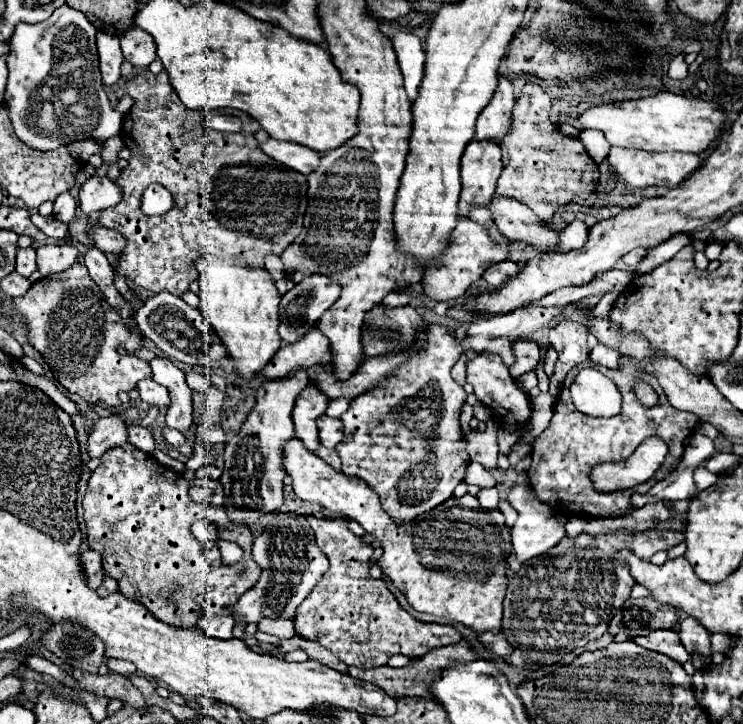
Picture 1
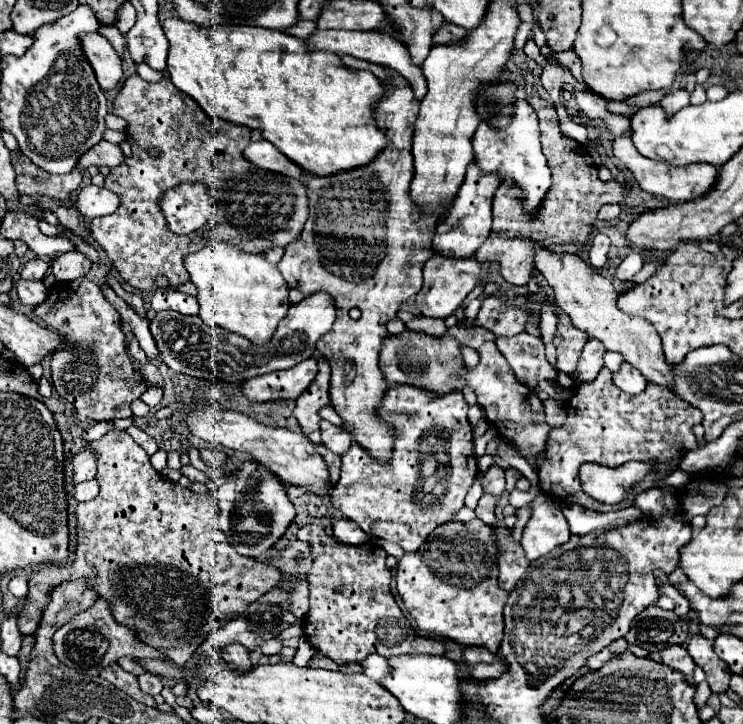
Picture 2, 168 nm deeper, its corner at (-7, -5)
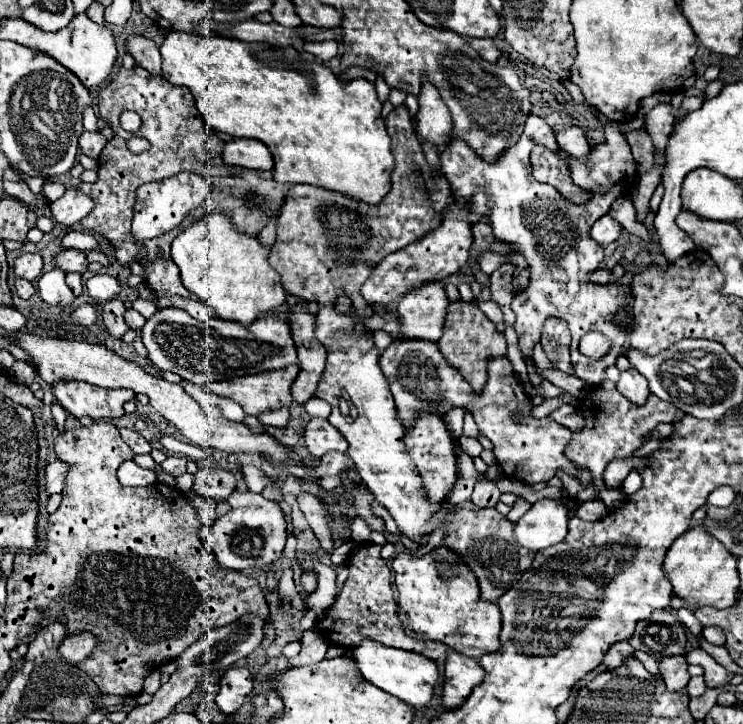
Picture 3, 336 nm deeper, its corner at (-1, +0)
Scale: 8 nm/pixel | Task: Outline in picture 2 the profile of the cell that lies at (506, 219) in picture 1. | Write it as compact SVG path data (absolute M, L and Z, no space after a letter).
M545 246L535 248L535 268L545 276L555 292L555 302L569 314L575 328L587 332L591 338L605 338L605 348L619 352L625 360L637 368L649 382L671 386L671 364L665 362L661 350L661 338L655 328L637 316L629 316L617 308L617 292L611 280L597 274L585 260L575 254L553 254Z

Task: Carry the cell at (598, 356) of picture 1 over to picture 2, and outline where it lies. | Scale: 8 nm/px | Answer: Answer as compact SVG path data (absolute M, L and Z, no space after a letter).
M627 362L621 366L621 370L617 374L613 374L613 382L619 390L623 390L627 394L639 394L649 384L649 380L645 376L641 376L639 370L635 370Z

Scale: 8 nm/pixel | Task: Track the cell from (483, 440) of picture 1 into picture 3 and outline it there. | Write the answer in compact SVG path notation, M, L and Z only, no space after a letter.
M479 481L473 489L473 495L471 495L471 501L477 505L477 507L495 507L497 501L501 497L501 491L497 489L495 481Z

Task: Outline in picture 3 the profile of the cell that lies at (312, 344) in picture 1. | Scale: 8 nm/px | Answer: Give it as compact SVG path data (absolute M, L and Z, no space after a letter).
M289 365L277 371L263 371L257 375L217 381L207 389L215 395L233 399L243 407L247 415L259 415L261 411L275 411L287 407L293 401L291 385L297 373L299 365Z

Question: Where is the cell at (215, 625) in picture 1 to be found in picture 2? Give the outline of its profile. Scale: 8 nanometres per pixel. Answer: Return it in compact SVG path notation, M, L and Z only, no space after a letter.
M229 644L223 650L223 660L229 664L233 672L247 672L247 668L253 668L249 660L249 652L241 644Z

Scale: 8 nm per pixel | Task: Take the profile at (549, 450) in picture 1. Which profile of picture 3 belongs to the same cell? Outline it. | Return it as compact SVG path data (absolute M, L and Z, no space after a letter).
M603 381L601 385L597 385L587 399L583 399L577 405L579 413L585 419L585 427L579 431L573 431L573 437L569 441L569 445L565 447L565 457L571 459L573 463L579 463L579 467L589 467L589 471L595 477L595 487L585 489L577 483L577 479L573 479L571 475L565 475L563 471L557 471L557 477L563 481L563 489L569 497L573 499L593 499L597 495L599 489L607 489L605 481L603 481L603 471L605 467L615 461L615 459L631 459L633 453L651 439L651 431L659 425L659 423L671 423L671 421L679 421L685 417L685 413L677 407L673 407L673 403L657 399L657 395L649 395L645 405L635 405L629 399L625 399L613 381Z

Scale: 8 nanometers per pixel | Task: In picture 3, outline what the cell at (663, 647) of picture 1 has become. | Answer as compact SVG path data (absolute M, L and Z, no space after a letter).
M681 655L661 657L657 663L659 663L659 673L663 675L669 691L681 691L687 685L689 673L687 673L685 657L681 657Z

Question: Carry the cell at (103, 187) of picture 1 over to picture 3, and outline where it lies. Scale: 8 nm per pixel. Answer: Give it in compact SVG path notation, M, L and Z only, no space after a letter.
M67 189L63 197L49 203L49 209L57 223L63 223L69 227L81 221L83 217L87 217L95 209L95 201L77 189Z

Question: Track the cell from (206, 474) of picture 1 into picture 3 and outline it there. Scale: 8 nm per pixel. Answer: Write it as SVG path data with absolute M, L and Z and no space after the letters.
M171 455L171 457L167 457L167 459L161 463L163 471L169 473L169 475L173 475L173 477L183 475L183 473L185 473L185 465L187 465L187 457L179 457L179 455Z

